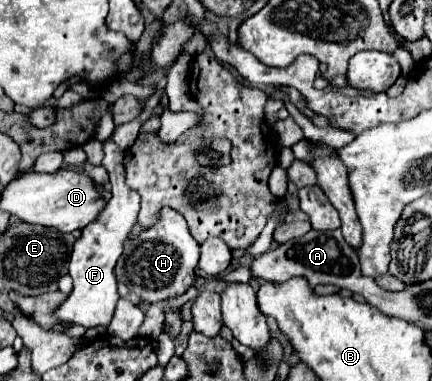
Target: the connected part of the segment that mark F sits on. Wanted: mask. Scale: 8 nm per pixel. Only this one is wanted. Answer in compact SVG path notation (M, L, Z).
M107 140L103 144L105 158L103 166L109 172L109 182L111 182L111 200L107 202L107 208L99 214L99 218L83 228L79 240L73 246L71 260L69 260L69 276L73 278L73 292L69 298L57 308L57 318L81 324L85 328L93 326L107 326L113 318L115 304L119 300L117 292L117 278L115 278L115 264L119 256L123 254L123 244L129 240L129 234L133 226L137 224L137 214L139 214L139 194L125 184L125 168L123 168L123 150L113 142Z

